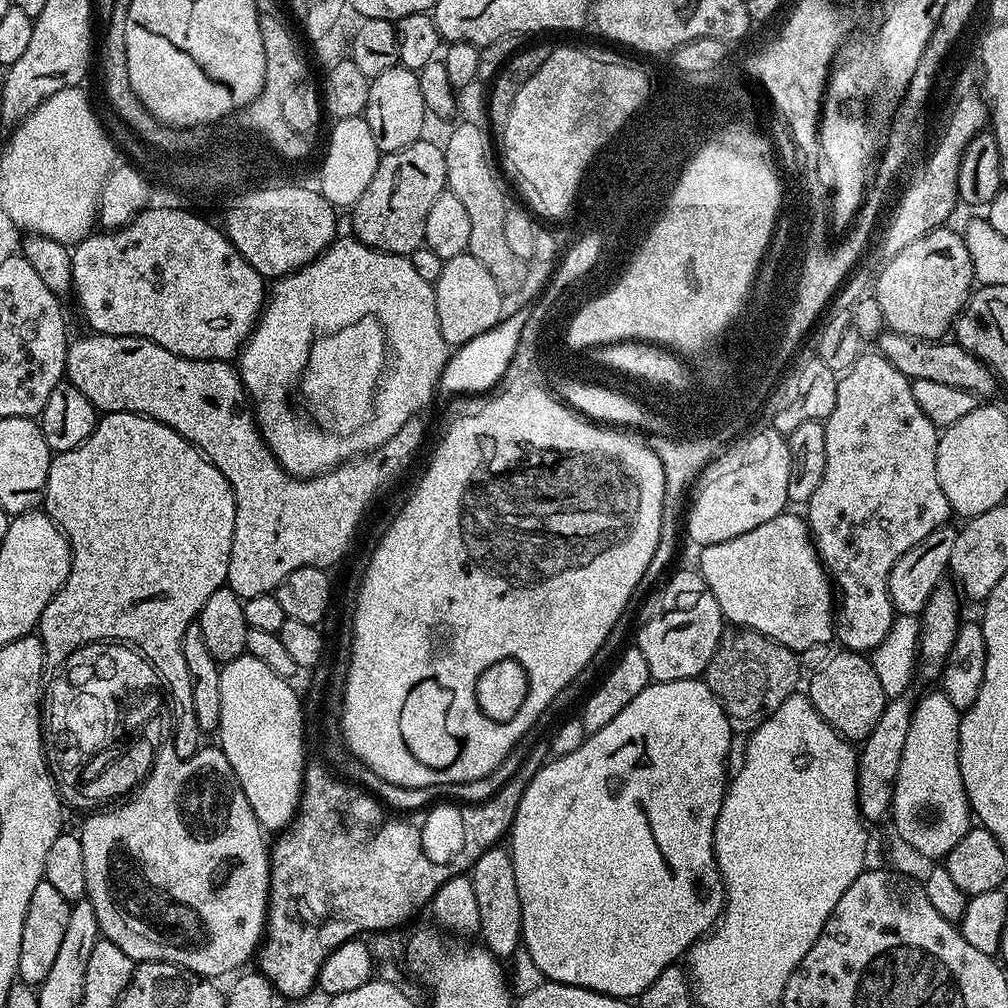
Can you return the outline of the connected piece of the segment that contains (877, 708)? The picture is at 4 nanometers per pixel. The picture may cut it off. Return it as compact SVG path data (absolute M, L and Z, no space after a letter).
M839 651L813 674L806 695L835 732L849 742L862 742L872 733L878 718L882 718L886 697L872 661L865 653Z

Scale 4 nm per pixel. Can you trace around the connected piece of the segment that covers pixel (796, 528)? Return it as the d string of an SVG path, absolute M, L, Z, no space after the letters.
M785 510L770 518L770 522L762 522L762 526L754 526L754 530L738 534L738 538L705 544L699 552L700 577L706 586L710 586L720 612L729 625L760 632L797 654L803 654L815 644L824 644L828 639L833 639L834 585L824 563L820 561L820 555L816 553L816 543L812 540L812 532L803 515L795 516L792 510Z

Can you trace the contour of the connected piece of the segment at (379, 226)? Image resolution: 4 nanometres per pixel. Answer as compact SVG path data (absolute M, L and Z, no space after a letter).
M428 138L415 140L397 152L383 153L378 162L378 170L374 170L374 178L370 178L370 186L366 186L366 194L362 194L362 198L358 198L351 209L351 235L362 241L367 248L377 248L380 252L389 252L395 256L408 256L422 247L426 234L426 214L430 214L434 198L445 192L447 182L443 147L439 143L431 144Z

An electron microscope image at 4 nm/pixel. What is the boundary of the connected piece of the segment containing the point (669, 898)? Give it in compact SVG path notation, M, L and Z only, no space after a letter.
M703 679L650 682L642 690L642 694L638 694L638 698L634 698L634 702L630 702L625 706L611 722L606 722L606 726L602 726L602 730L585 735L582 746L578 746L578 750L573 750L571 754L565 756L549 759L544 767L538 770L538 774L534 774L530 786L526 786L526 794L522 794L522 806L518 806L518 814L512 823L510 851L514 862L514 882L518 882L518 898L522 902L522 934L524 935L522 948L529 952L530 958L534 960L534 965L538 966L542 975L549 981L578 986L579 988L589 988L592 992L601 992L607 996L639 998L650 986L650 982L654 982L654 978L658 978L658 974L662 974L662 970L666 970L671 964L677 963L701 936L708 935L716 927L720 917L724 915L726 897L724 894L724 879L720 876L718 862L714 854L714 826L718 822L718 814L722 810L722 802L724 801L724 792L728 788L730 779L728 755L732 752L732 727L734 727L733 721L724 711L719 698L711 692Z

